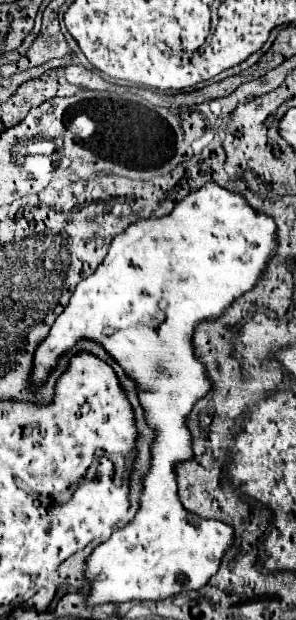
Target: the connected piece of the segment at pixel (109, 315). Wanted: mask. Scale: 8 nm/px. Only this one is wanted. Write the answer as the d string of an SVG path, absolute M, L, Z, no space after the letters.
M216 182L190 192L174 210L162 218L146 218L130 224L118 234L108 250L104 262L96 272L84 278L66 310L54 322L48 338L34 354L32 380L42 384L56 360L70 350L80 338L92 338L102 344L116 362L136 378L140 384L140 402L146 410L148 422L156 428L158 440L152 450L152 466L144 476L144 490L140 496L140 510L134 520L116 530L108 542L100 544L86 560L86 578L90 580L88 604L130 602L130 600L164 600L184 590L200 590L220 568L224 554L234 544L234 528L218 520L194 516L182 508L176 494L174 466L188 460L192 452L192 434L188 416L192 406L214 390L214 382L206 376L206 364L194 354L194 332L200 322L220 318L242 294L250 292L262 280L270 260L278 250L278 226L266 212L254 210L248 200Z

